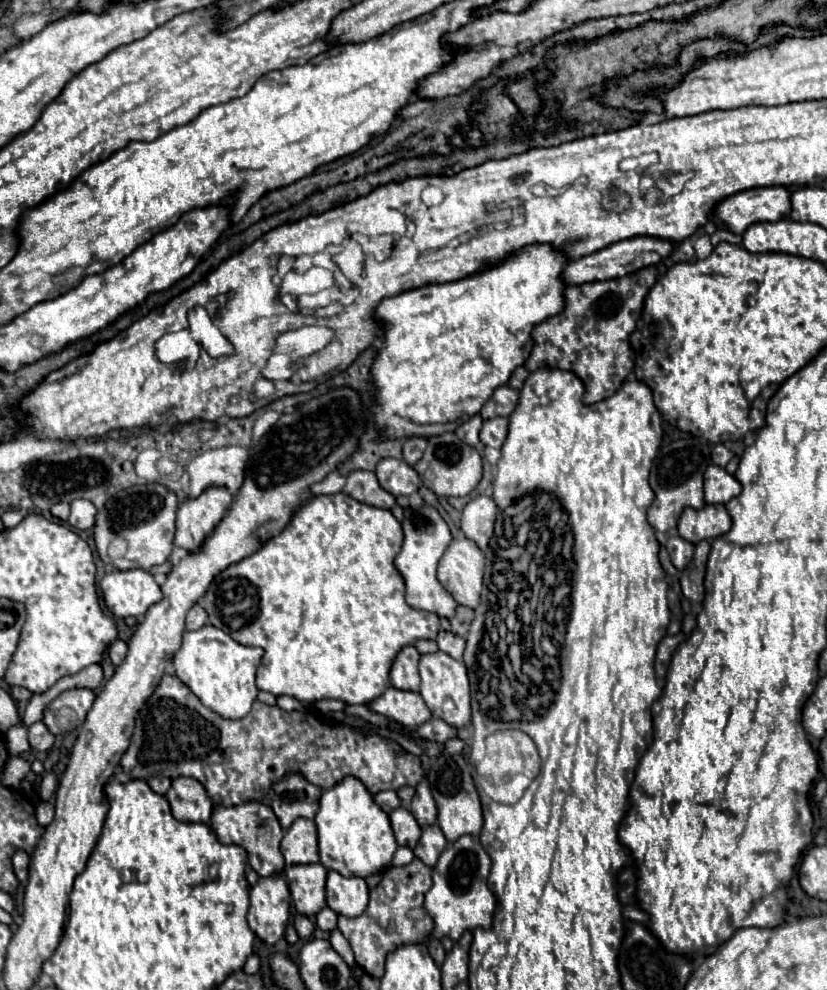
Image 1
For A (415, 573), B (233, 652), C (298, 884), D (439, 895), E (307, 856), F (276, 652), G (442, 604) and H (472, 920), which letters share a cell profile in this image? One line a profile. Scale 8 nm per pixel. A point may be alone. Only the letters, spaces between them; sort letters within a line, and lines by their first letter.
A G
B
C
D H
E
F

